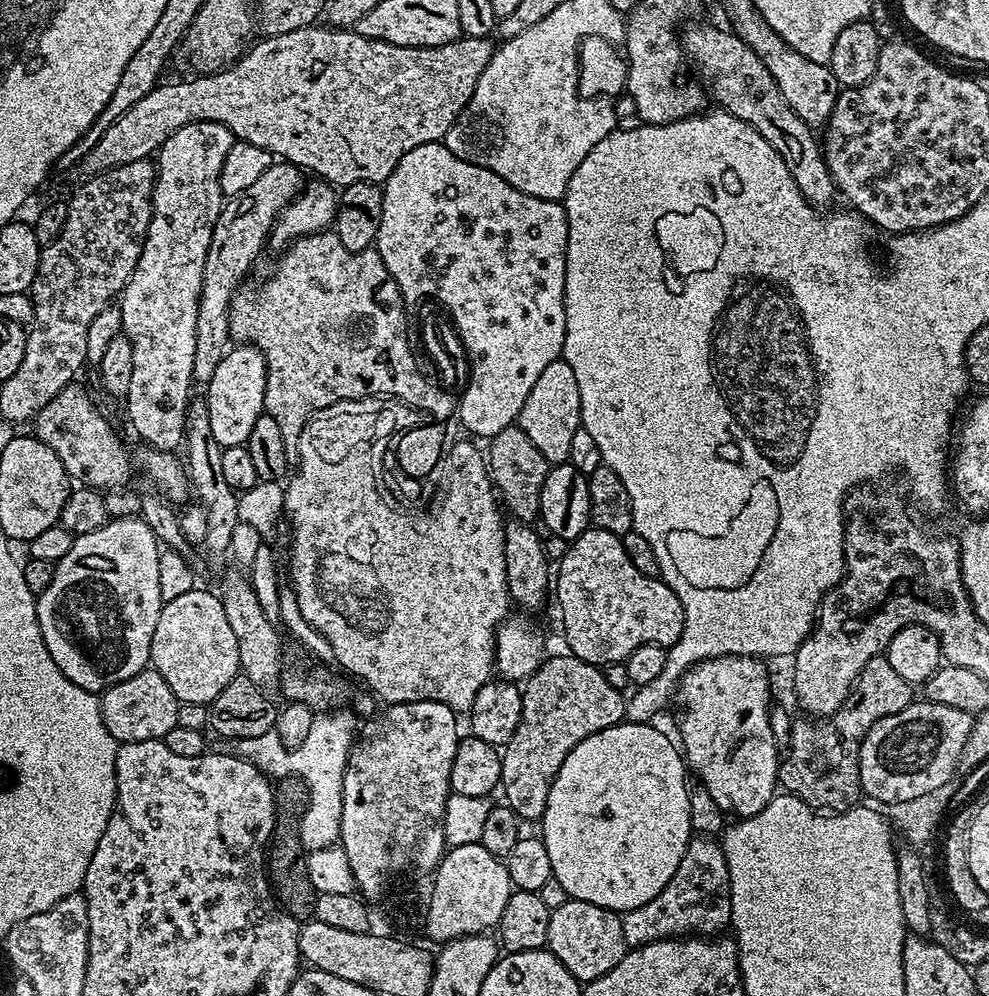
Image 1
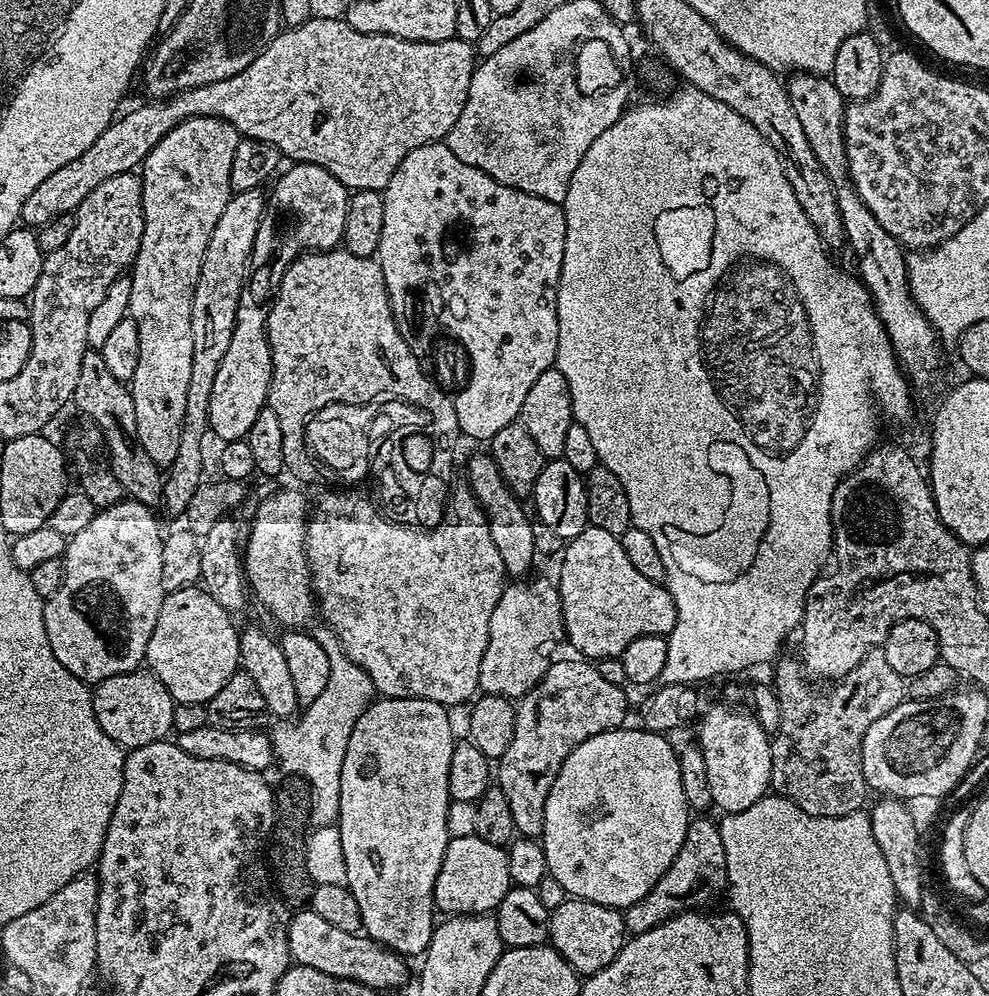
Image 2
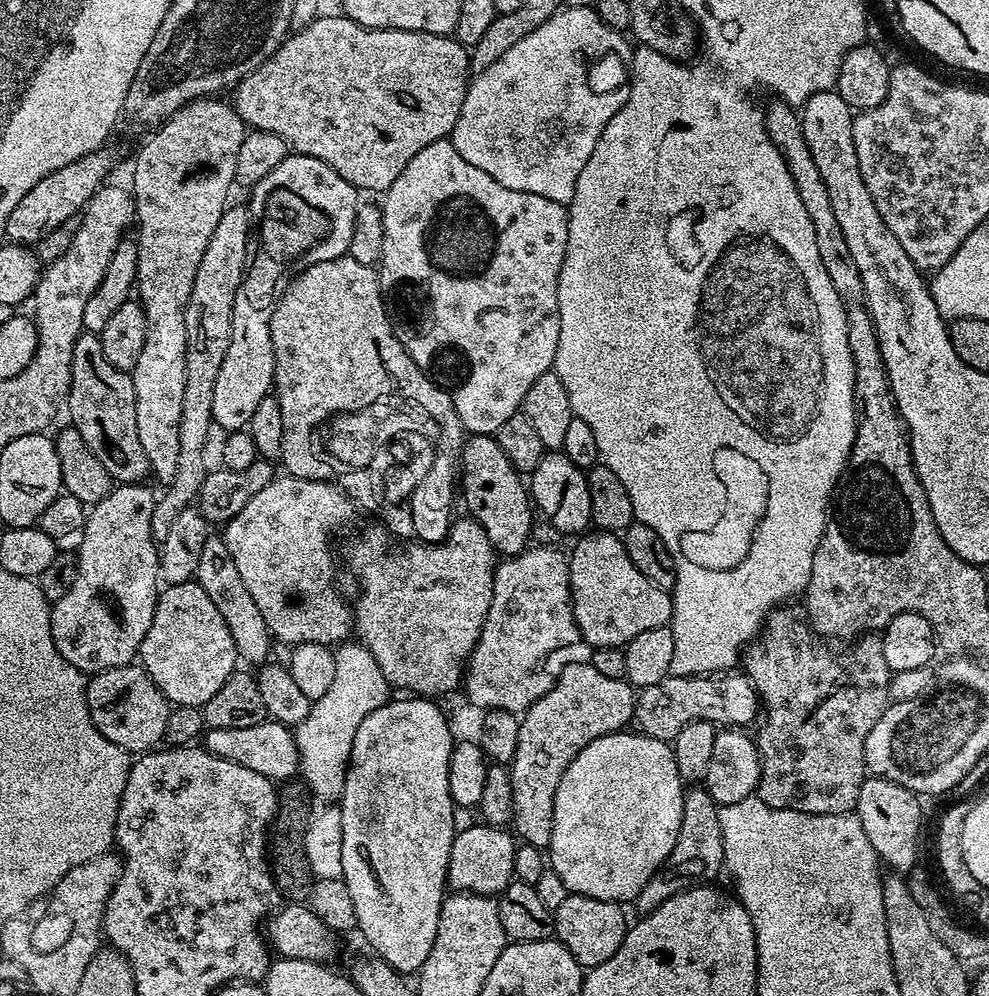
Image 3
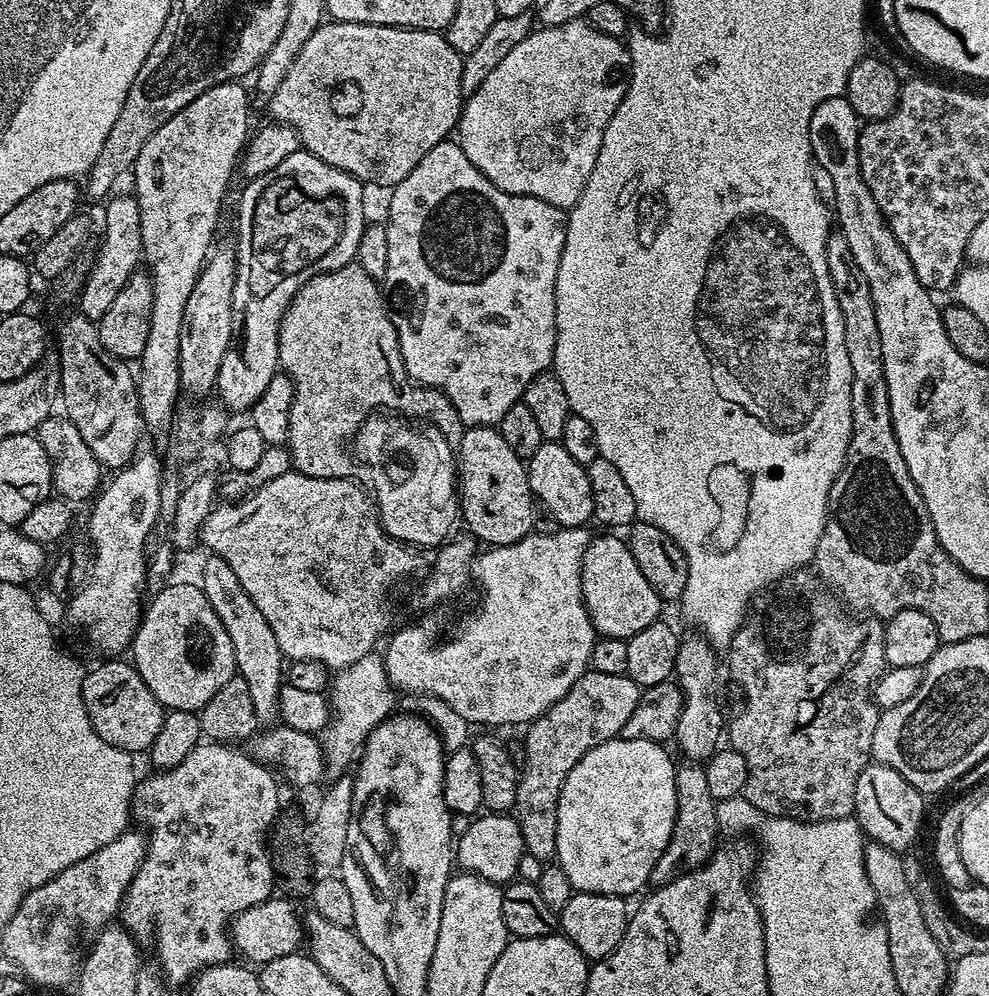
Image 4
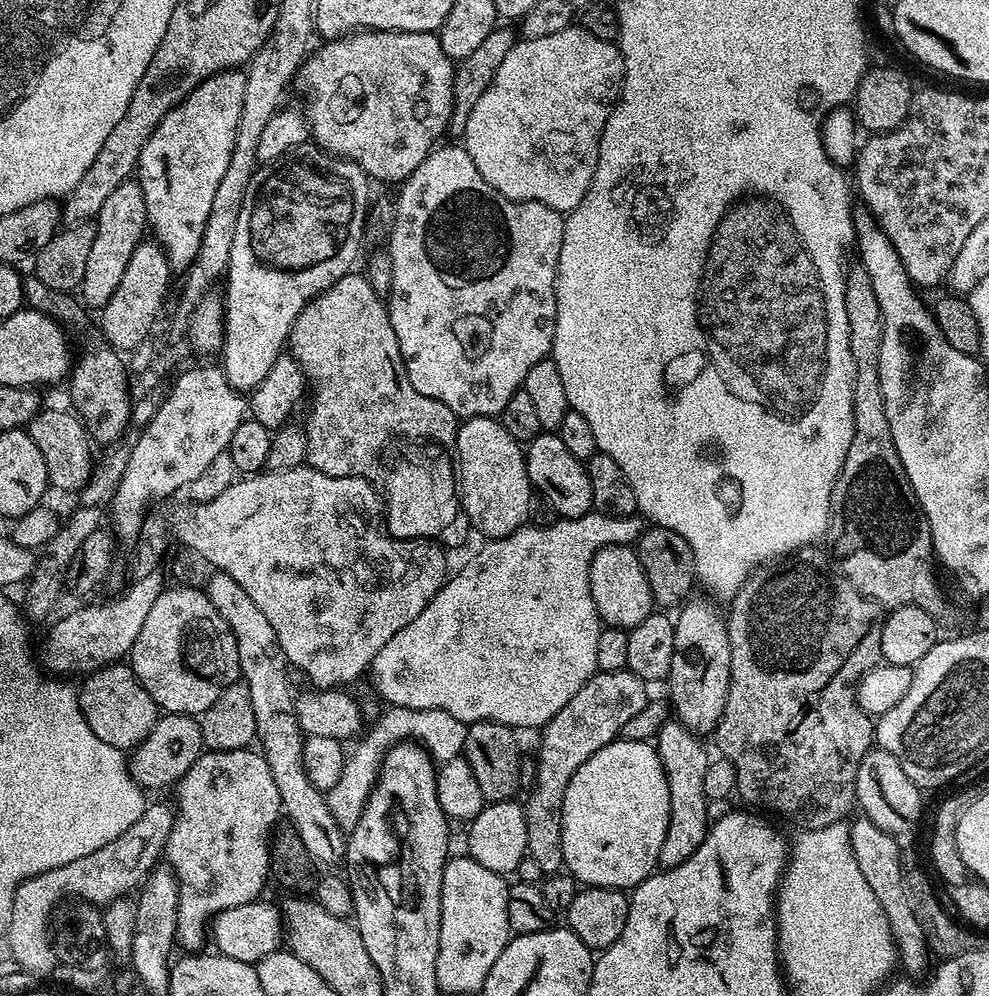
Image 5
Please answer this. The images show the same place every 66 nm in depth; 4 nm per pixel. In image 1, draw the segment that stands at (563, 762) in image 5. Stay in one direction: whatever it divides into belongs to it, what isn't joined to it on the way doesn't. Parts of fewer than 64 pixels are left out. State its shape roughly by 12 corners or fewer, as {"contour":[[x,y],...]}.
{"contour":[[549,655],[527,677],[500,788],[524,822],[578,742],[625,719],[597,665]]}

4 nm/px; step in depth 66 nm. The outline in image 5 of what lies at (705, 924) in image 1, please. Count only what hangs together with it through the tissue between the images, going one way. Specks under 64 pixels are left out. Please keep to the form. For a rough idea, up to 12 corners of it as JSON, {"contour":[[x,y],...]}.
{"contour":[[672,718],[654,737],[670,790],[661,869],[698,850],[710,827],[697,733]]}

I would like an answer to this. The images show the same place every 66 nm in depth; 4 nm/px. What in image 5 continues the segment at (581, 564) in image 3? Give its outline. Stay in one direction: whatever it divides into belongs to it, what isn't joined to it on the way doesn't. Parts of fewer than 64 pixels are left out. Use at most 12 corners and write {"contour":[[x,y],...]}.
{"contour":[[599,548],[590,594],[601,621],[631,630],[654,603],[637,553]]}

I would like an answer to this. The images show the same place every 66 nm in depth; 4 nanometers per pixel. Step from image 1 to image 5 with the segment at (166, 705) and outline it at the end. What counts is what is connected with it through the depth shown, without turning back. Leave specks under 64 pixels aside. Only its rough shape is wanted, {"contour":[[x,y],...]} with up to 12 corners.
{"contour":[[127,663],[78,688],[102,742],[131,750],[154,730],[154,698]]}

